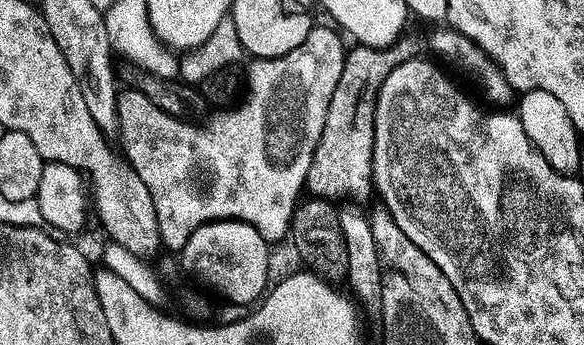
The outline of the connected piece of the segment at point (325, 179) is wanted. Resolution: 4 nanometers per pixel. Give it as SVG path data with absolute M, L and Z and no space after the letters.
M403 37L389 48L369 48L356 46L348 50L345 69L341 73L341 81L337 85L337 93L333 93L333 101L329 105L329 117L325 117L325 133L321 133L321 141L317 145L317 153L313 157L313 165L309 169L306 190L316 199L336 201L344 195L347 201L355 205L364 205L371 199L373 188L373 149L375 148L375 100L379 88L403 63L410 59L420 58L419 51L425 47L419 39Z

